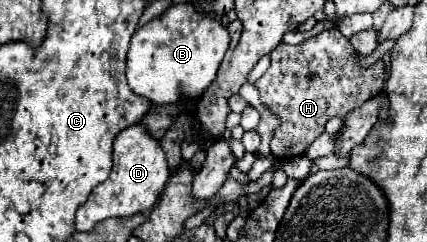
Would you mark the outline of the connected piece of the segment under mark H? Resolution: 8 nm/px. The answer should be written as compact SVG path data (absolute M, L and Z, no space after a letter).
M337 28L321 32L299 46L279 44L271 52L271 66L255 82L261 102L281 118L281 126L271 140L271 154L279 160L303 156L309 144L325 132L325 122L333 116L345 118L351 110L383 90L387 68L379 60L373 66L359 66L361 56Z

